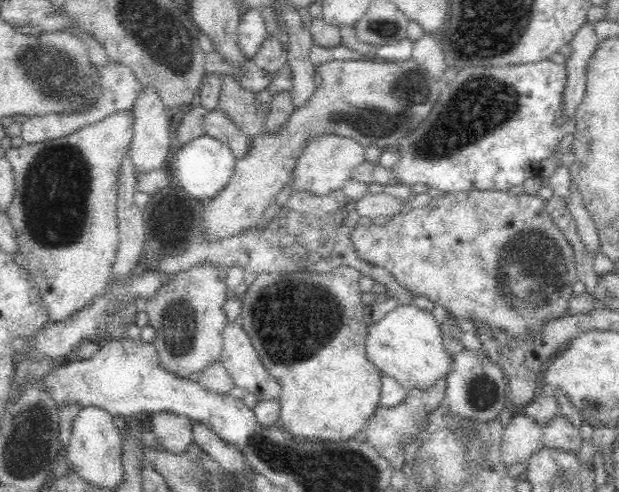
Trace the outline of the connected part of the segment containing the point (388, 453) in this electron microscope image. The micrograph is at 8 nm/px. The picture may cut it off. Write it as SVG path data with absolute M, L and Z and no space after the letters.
M443 374L441 378L435 380L429 388L411 388L406 390L405 398L387 408L385 406L377 406L375 412L371 414L365 426L366 443L377 451L377 454L385 459L394 469L401 469L403 464L403 454L401 448L402 438L418 424L418 418L423 416L425 412L430 412L433 408L437 408L441 402L445 401L448 388L448 375Z

